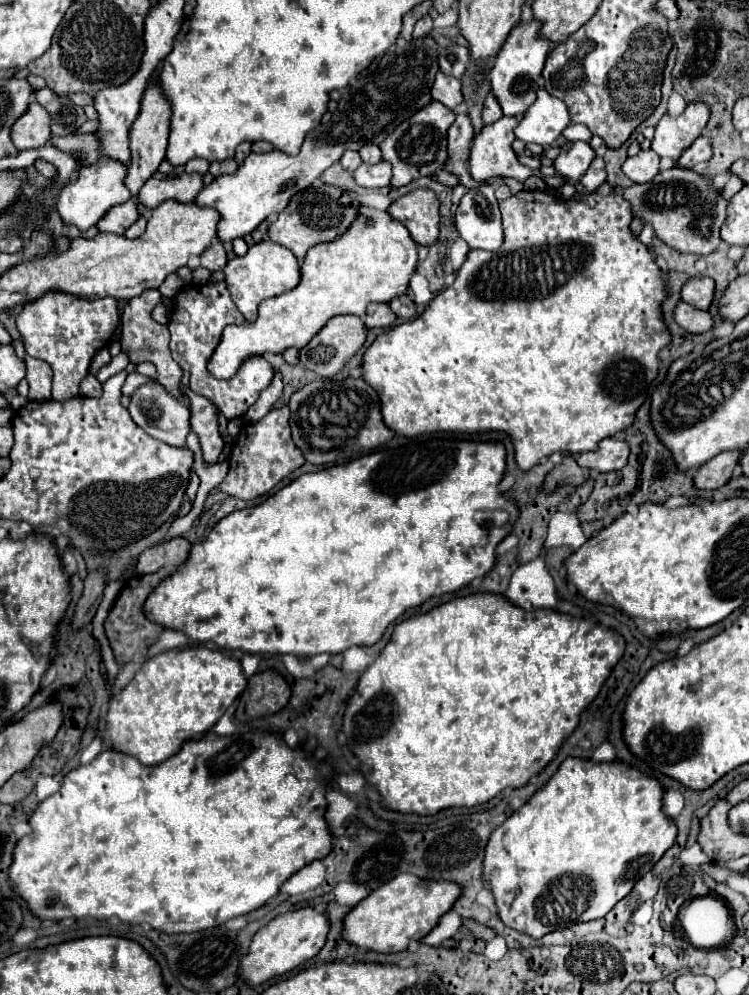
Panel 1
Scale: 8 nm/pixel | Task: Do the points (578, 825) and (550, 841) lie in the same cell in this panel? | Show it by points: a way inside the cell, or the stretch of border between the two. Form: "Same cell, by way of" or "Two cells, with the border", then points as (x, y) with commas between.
Same cell, by way of (558, 830)

